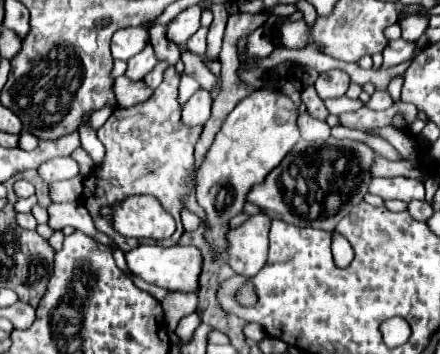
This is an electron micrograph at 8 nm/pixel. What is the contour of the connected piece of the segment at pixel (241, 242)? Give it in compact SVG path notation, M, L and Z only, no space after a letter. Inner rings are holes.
M256 214L250 216L242 226L230 230L230 246L226 250L226 256L236 274L250 278L264 268L268 256L270 222L272 220L266 214Z

